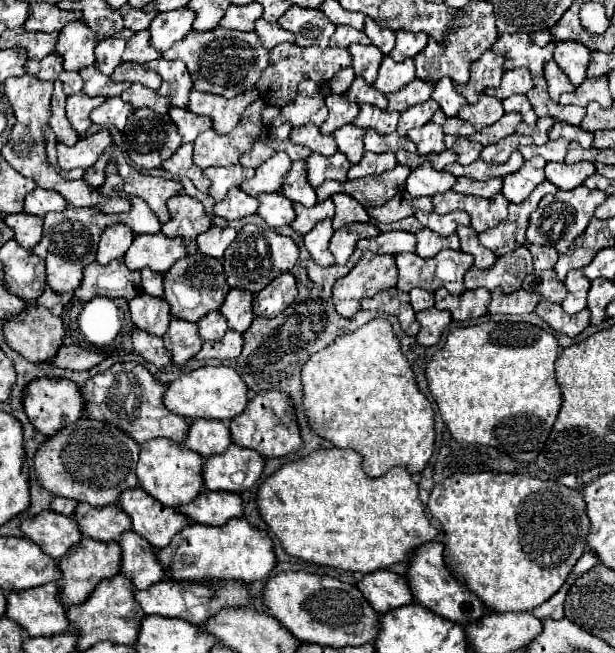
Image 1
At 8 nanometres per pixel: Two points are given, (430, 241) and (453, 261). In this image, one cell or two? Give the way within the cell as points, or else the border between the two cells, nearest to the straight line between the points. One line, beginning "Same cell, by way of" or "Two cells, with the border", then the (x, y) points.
Two cells, with the border (415, 253), (420, 258), (431, 258), (442, 250), (461, 251)

